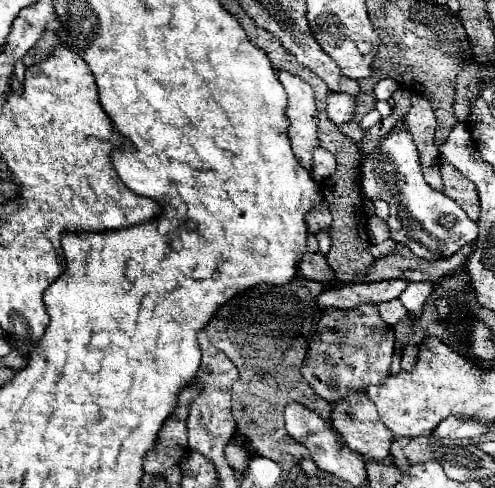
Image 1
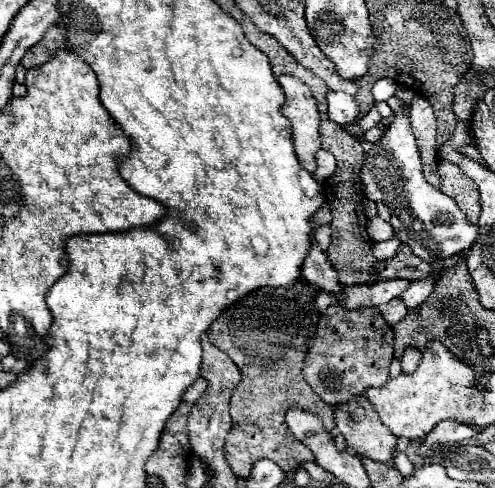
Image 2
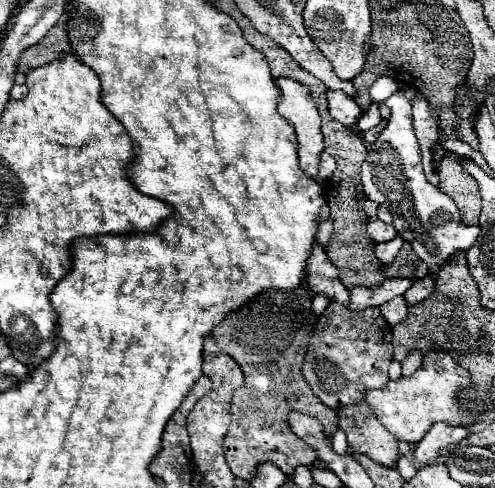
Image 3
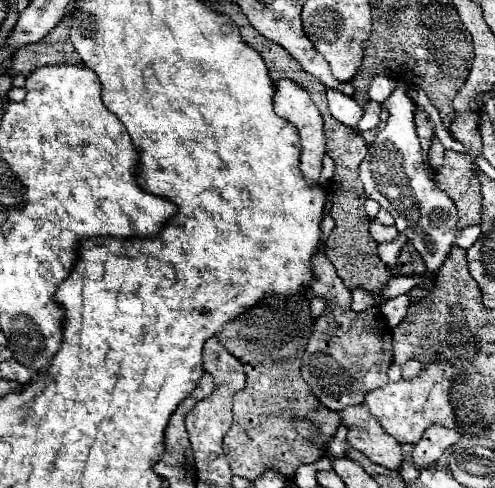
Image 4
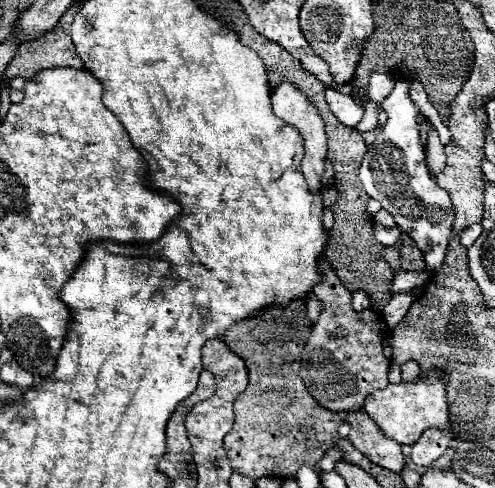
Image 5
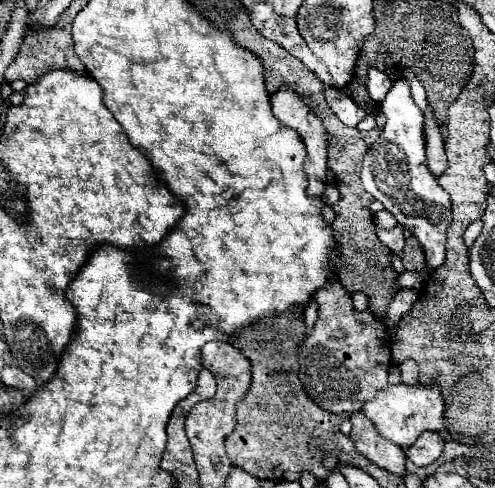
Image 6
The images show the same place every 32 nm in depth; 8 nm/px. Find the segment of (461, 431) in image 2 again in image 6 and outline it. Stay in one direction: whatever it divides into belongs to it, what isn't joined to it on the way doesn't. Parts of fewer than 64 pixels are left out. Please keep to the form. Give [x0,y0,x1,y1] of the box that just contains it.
[406,432,446,466]

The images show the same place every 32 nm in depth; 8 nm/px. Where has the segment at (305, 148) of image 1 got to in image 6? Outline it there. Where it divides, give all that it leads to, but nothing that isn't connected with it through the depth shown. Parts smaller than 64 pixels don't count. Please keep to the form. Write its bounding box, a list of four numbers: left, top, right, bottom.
[272,86,326,198]

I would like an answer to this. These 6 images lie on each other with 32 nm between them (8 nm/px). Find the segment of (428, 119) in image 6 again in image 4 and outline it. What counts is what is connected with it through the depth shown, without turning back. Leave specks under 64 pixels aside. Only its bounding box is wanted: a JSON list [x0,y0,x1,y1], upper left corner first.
[430,138,444,170]

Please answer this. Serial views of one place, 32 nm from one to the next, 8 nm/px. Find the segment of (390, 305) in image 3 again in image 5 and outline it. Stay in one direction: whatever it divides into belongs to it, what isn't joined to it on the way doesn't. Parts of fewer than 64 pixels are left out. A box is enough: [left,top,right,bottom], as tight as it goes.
[386,292,416,328]

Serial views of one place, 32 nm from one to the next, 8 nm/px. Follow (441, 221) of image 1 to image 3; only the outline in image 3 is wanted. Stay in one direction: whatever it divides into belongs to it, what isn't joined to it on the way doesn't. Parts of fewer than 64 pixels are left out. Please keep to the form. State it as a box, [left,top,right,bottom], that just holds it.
[362,94,478,272]

